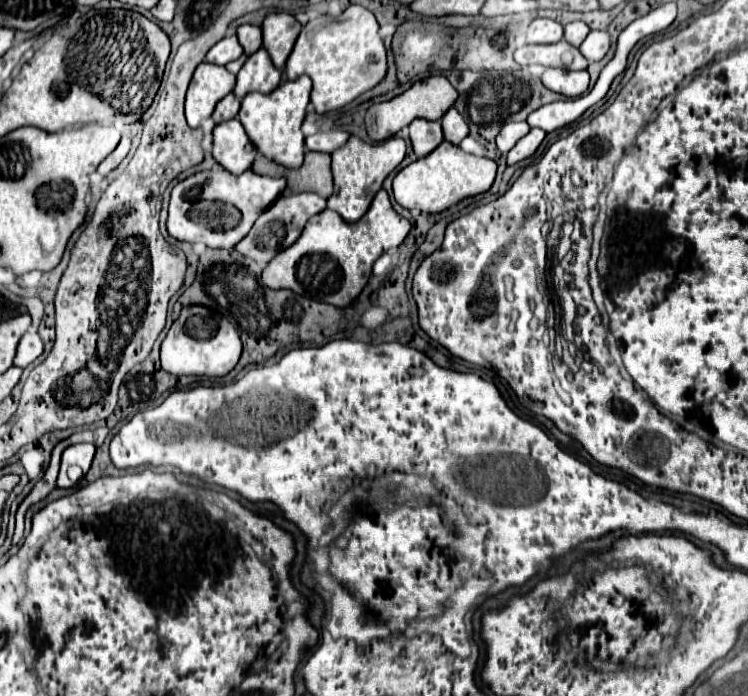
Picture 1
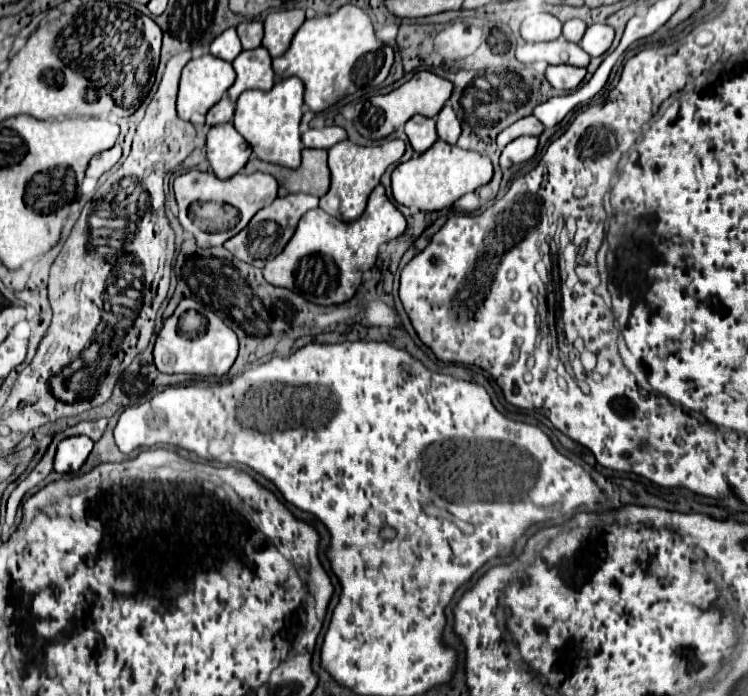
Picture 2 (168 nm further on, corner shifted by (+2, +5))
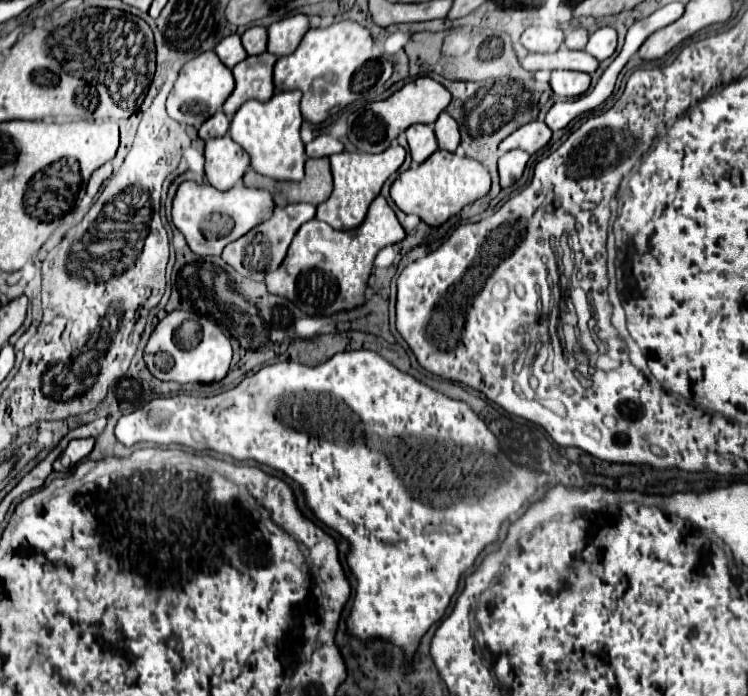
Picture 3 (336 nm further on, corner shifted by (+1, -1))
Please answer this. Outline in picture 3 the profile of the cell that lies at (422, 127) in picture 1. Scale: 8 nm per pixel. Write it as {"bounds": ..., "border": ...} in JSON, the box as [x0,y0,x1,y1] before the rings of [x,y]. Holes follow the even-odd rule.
{"bounds":[405,124,437,164],"border":[[[413,124],[405,132],[407,142],[409,142],[409,152],[415,164],[425,162],[435,150],[437,150],[437,140],[435,132],[429,124]]]}

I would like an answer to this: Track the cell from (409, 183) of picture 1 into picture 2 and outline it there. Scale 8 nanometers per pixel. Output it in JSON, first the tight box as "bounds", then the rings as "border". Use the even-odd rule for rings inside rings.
{"bounds":[392,140,492,212],"border":[[[436,140],[424,154],[398,164],[392,172],[392,196],[398,204],[416,206],[422,212],[434,212],[452,206],[460,196],[474,192],[488,184],[492,178],[492,162],[478,152],[450,146],[444,140]]]}

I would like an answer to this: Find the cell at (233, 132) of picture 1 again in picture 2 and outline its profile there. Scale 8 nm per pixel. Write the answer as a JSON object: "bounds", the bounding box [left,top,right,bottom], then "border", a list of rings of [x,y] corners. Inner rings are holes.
{"bounds":[206,122,252,178],"border":[[[232,122],[212,126],[208,130],[206,156],[210,160],[212,172],[218,178],[230,178],[236,172],[240,172],[246,166],[250,154],[252,154],[252,148],[236,132]]]}

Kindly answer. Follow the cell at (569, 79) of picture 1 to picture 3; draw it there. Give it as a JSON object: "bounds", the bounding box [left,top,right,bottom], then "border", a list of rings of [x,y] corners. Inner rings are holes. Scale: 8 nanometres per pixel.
{"bounds":[551,70,591,98],"border":[[[565,70],[551,72],[551,88],[561,98],[577,98],[587,92],[589,84],[591,76],[585,72],[565,72]]]}

